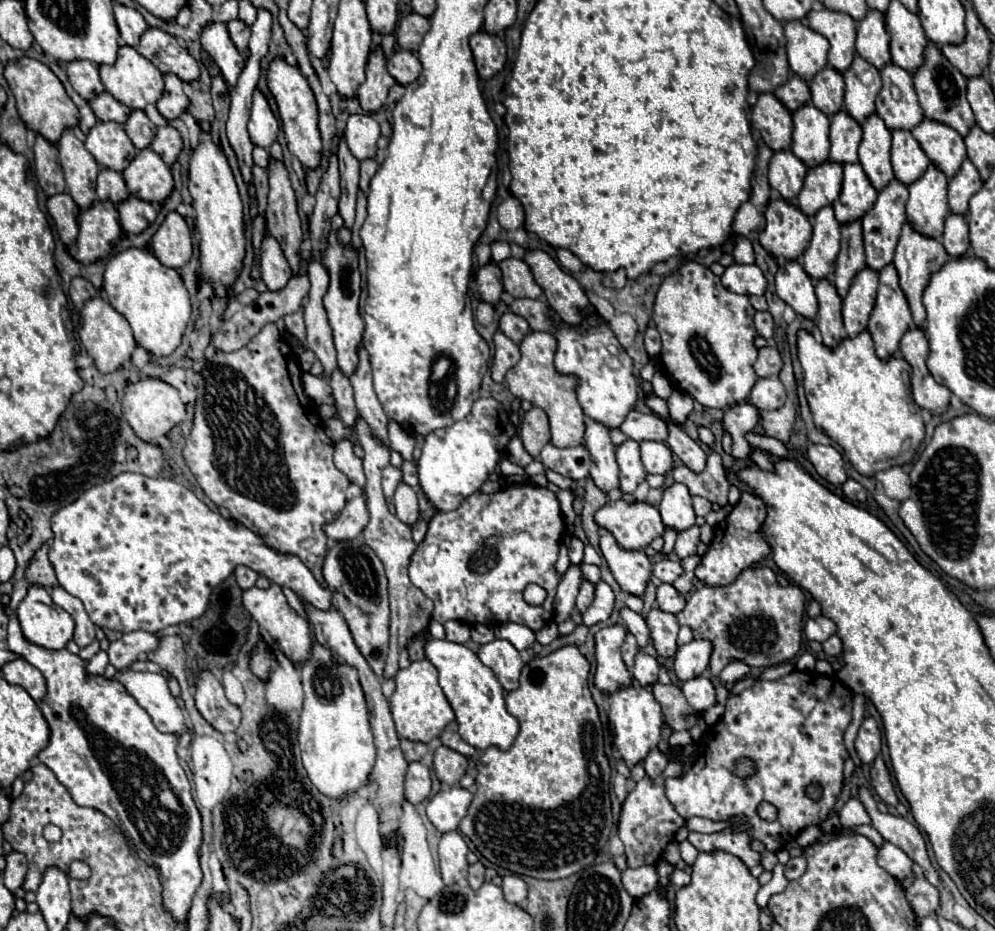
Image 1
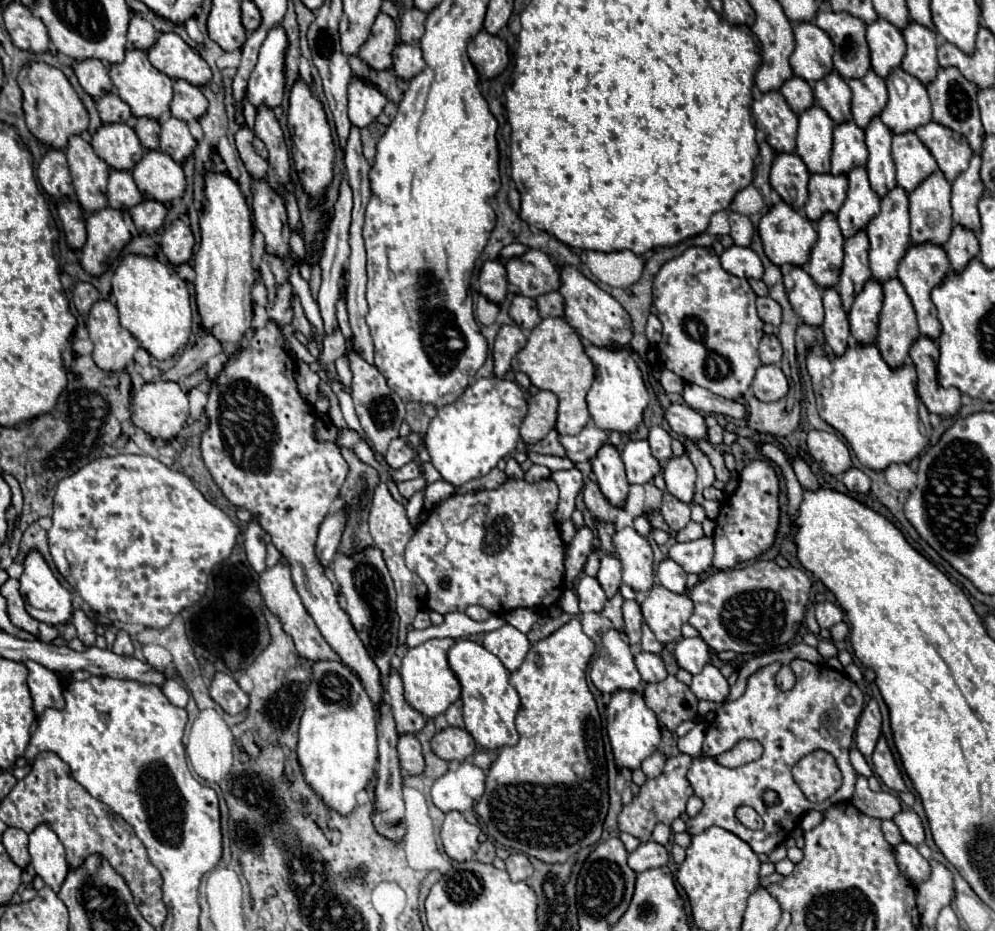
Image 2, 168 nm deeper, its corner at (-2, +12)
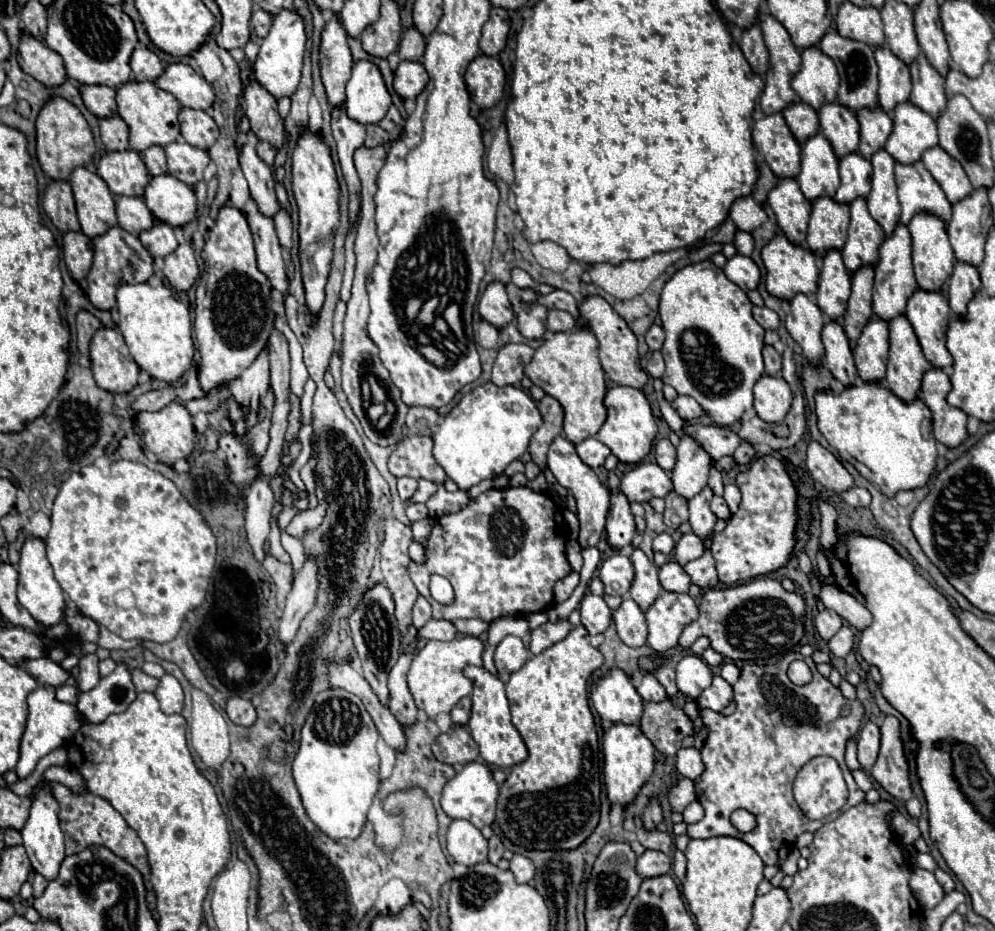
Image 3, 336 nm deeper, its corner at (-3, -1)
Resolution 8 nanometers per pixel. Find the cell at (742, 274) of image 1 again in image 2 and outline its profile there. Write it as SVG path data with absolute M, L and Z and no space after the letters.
M731 245L721 255L721 265L731 275L737 275L737 277L743 277L743 279L761 279L761 275L763 275L761 259L749 247Z

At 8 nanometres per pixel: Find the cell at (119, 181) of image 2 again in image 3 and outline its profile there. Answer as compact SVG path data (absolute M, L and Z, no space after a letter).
M116 196L116 216L118 226L134 236L138 236L142 230L152 228L154 224L154 216L148 212L140 196Z

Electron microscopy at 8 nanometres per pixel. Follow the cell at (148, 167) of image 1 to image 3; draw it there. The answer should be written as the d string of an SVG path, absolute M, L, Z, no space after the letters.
M170 174L152 176L142 198L148 210L172 228L182 228L196 216L196 196L192 188Z

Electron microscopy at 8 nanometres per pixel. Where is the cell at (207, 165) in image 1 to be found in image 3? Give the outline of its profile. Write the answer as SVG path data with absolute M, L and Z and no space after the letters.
M222 206L214 228L208 232L202 250L204 270L196 284L194 332L200 352L200 386L210 392L240 376L258 354L274 330L274 312L270 284L256 268L254 242L244 214L234 206Z

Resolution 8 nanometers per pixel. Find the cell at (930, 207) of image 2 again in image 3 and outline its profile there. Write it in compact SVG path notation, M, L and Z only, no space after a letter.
M916 212L916 216L908 224L908 230L912 234L912 248L914 248L912 258L914 258L914 272L918 286L924 290L940 290L946 284L948 276L952 274L952 266L956 262L954 250L946 234L946 222L936 214Z

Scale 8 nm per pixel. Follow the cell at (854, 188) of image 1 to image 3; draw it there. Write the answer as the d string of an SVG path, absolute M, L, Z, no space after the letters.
M858 196L850 202L850 228L842 252L844 264L850 272L860 268L860 264L876 264L876 248L884 240L884 230L870 216L866 198Z

